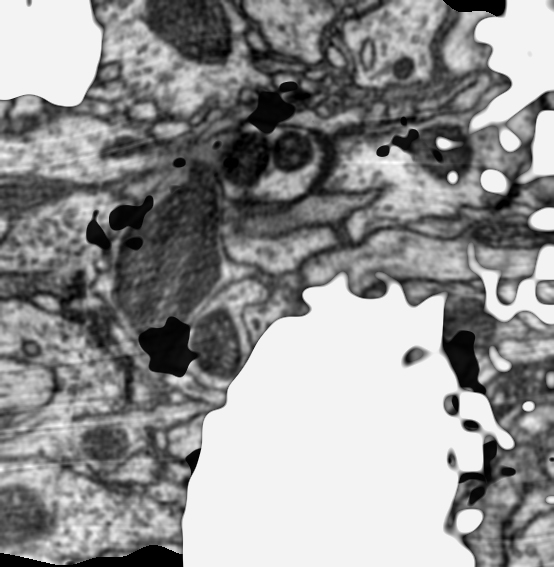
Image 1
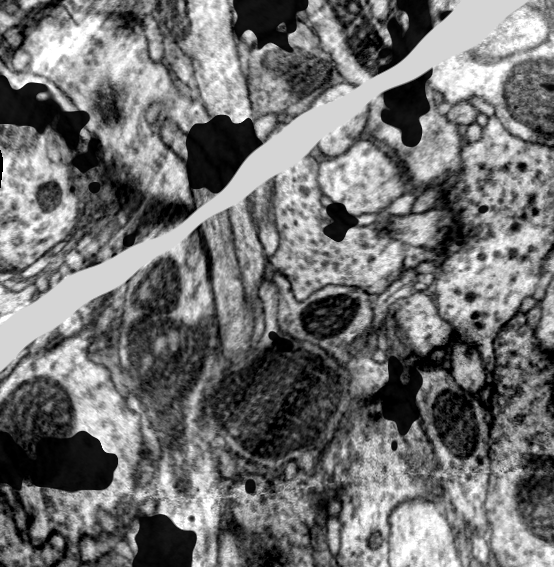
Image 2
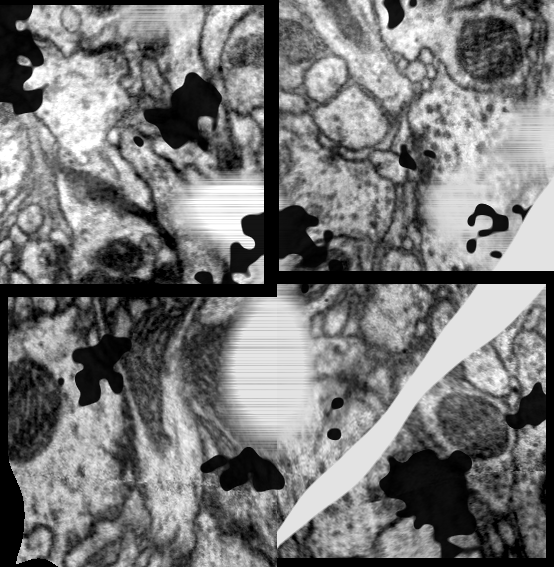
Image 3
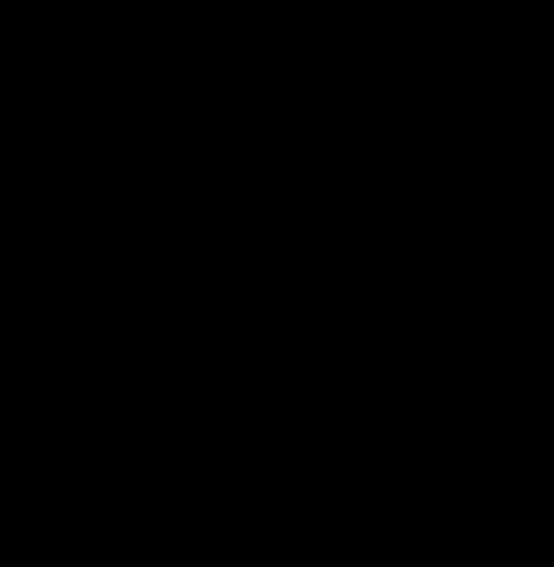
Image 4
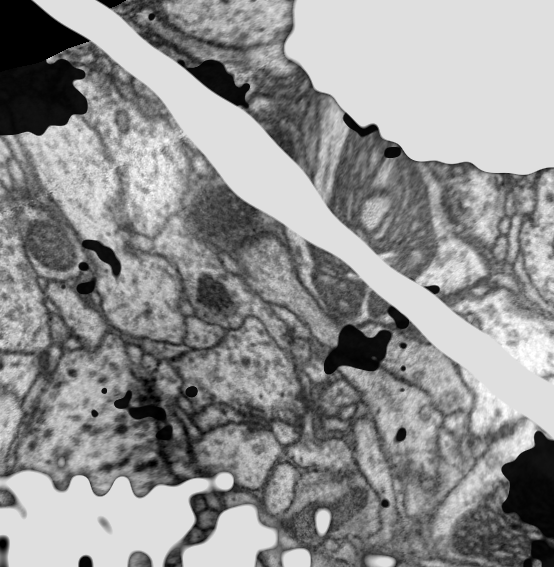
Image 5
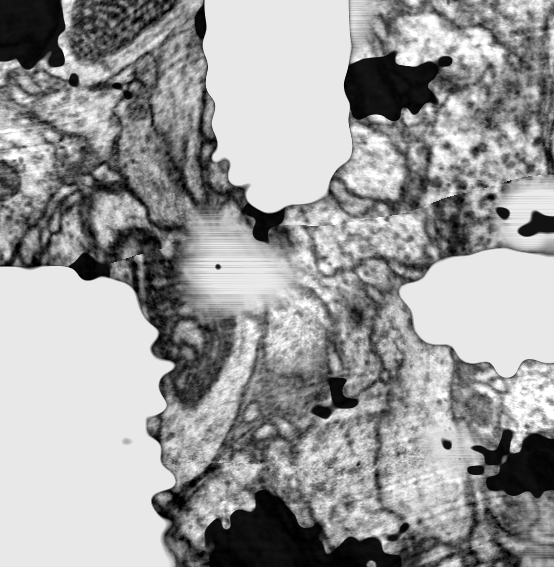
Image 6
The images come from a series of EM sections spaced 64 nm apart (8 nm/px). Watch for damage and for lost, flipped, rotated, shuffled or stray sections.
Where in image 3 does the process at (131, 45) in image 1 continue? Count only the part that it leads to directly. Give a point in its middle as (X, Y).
(51, 416)

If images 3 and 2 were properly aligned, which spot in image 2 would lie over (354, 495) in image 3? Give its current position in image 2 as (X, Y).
(368, 468)

